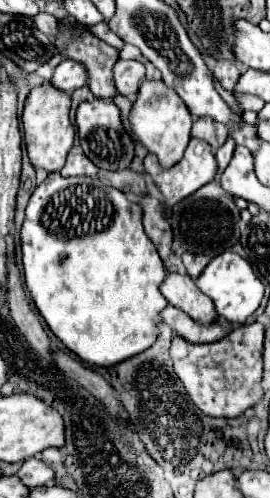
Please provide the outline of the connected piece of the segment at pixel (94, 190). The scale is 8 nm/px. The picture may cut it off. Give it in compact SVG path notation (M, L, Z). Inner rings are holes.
M58 172L50 174L46 178L46 182L42 182L34 194L30 196L30 202L26 206L26 218L20 230L20 244L22 244L22 266L24 266L24 282L26 288L40 312L40 316L46 320L48 328L54 332L54 336L70 350L74 352L82 362L92 364L92 366L102 366L102 368L110 368L114 364L120 364L124 360L128 360L128 356L136 356L140 352L144 352L144 348L150 348L156 342L158 336L158 320L160 320L160 312L168 306L166 298L160 294L158 286L162 284L162 280L166 278L166 270L164 264L156 252L156 246L148 240L148 236L144 234L142 228L142 210L136 202L130 202L126 194L122 194L120 190L102 184L98 178L86 178L86 176L76 176L76 178L62 178Z

